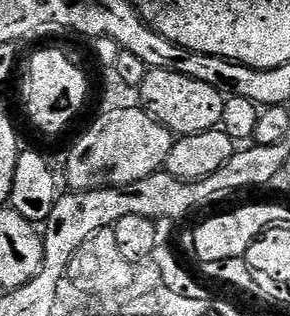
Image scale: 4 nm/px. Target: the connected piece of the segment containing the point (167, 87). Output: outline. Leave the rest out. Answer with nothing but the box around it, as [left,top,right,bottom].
[137,69,225,137]

